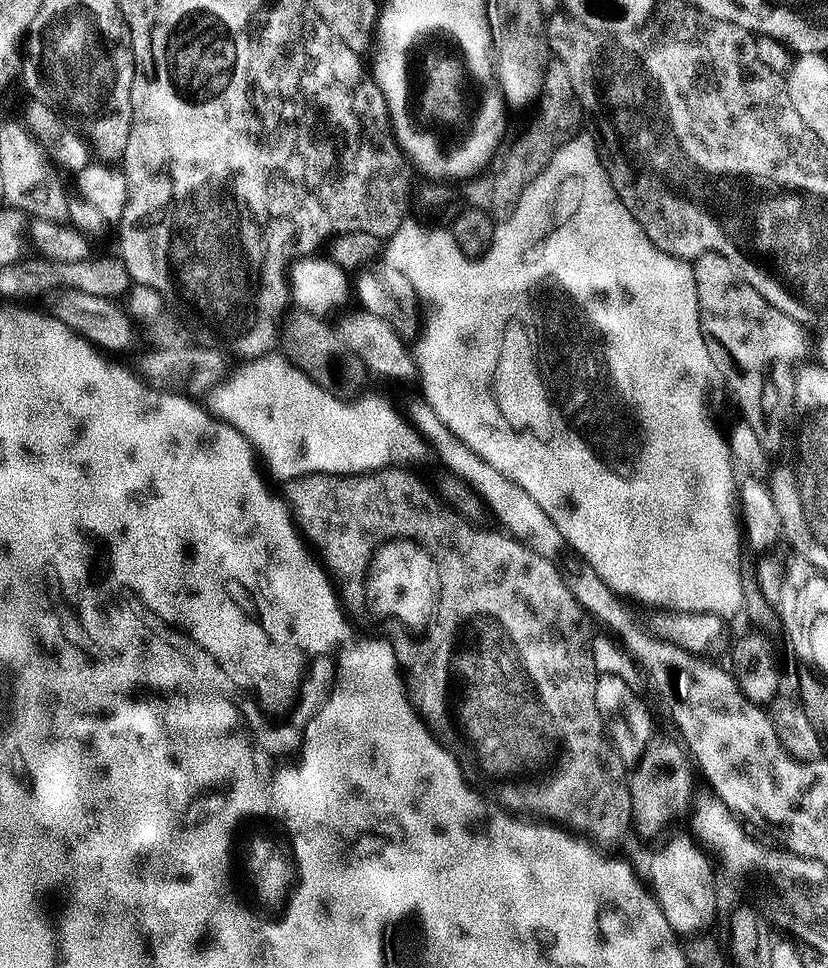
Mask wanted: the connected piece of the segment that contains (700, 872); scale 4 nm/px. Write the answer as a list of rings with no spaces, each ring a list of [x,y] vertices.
[[[699,847],[692,848],[664,848],[661,852],[656,852],[652,856],[652,865],[648,868],[648,876],[652,879],[650,883],[650,891],[656,897],[656,901],[662,906],[662,914],[666,914],[666,922],[670,922],[670,926],[681,937],[691,938],[697,934],[707,933],[708,927],[715,920],[718,920],[716,911],[716,897],[718,889],[712,881],[712,868],[714,872],[714,864],[711,859]]]

